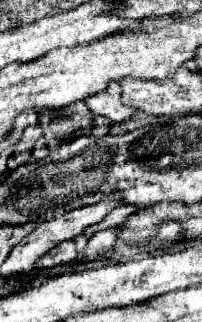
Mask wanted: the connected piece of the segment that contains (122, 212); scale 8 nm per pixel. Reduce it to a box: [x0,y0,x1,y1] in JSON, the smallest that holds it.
[84,206,138,238]

